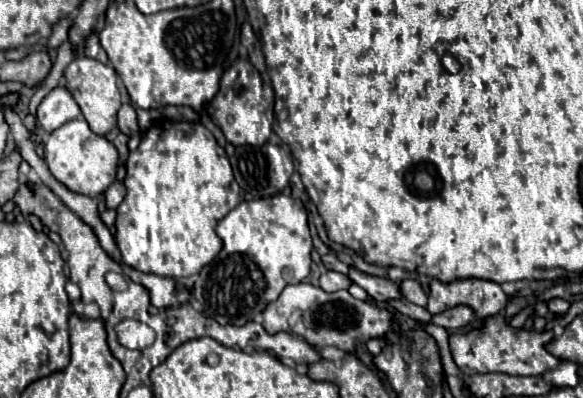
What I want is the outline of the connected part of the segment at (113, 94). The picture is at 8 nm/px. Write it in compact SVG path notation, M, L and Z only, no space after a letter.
M75 57L65 69L65 89L73 95L91 131L107 135L117 125L117 111L121 107L121 93L117 87L117 73L111 65L105 65L91 57Z

